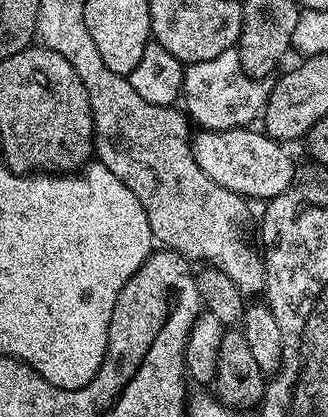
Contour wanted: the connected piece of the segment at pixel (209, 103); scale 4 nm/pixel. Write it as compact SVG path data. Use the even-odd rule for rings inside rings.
M236 47L225 50L208 61L188 65L184 69L181 93L186 106L184 109L198 127L208 131L252 125L262 113L267 96L268 87L262 81L247 76L241 69L240 54Z

